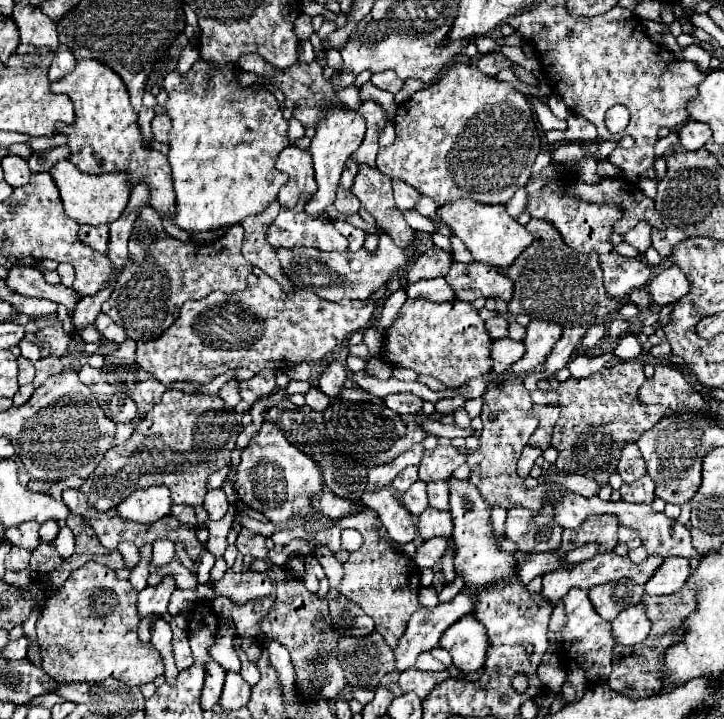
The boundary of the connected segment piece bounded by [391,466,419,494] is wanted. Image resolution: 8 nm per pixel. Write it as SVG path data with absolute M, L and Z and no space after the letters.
M409 466L409 468L405 468L403 472L399 472L399 474L395 476L395 480L391 482L391 488L393 488L397 494L401 494L401 492L405 492L415 480L419 480L419 476L417 476L417 466Z

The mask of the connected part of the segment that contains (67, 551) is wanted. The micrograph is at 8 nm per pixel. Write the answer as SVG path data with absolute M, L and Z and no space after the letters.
M65 526L65 528L61 528L53 544L55 544L55 548L57 548L59 556L63 556L63 558L69 558L69 556L73 554L73 546L75 546L75 540L73 540L73 534L71 534L71 530L69 530L67 526Z

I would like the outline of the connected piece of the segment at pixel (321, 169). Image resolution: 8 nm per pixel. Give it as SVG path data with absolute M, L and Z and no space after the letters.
M333 110L333 112L329 112L329 116L325 116L325 120L319 122L315 136L311 140L311 146L309 146L309 152L313 156L315 182L319 186L315 196L305 204L305 212L309 216L315 216L315 218L327 216L327 208L335 200L335 190L339 186L343 166L349 160L349 156L359 148L363 136L365 136L365 120L363 120L363 116L359 116L353 110Z

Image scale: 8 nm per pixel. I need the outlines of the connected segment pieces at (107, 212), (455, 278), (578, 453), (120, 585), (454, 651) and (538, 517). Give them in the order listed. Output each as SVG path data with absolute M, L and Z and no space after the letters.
M61 160L49 170L49 174L53 176L53 180L61 192L65 212L79 224L89 224L89 226L111 224L121 216L121 212L129 204L131 182L129 182L129 176L123 172L95 176L95 174L85 174L85 172L77 170L77 166L71 164L69 160Z
M453 262L445 278L453 284L457 298L465 302L495 296L507 302L513 298L513 280L501 274L495 266L485 266L481 262Z
M639 360L623 362L613 368L603 368L587 378L569 378L559 384L561 416L553 428L551 446L559 452L555 462L559 472L577 472L593 476L599 486L609 480L609 470L615 472L621 448L637 442L639 436L653 428L667 414L661 406L643 406L637 400L637 390L643 384L643 364Z
M89 562L73 570L63 588L53 592L45 600L41 616L37 620L37 642L41 646L43 670L57 682L99 682L113 676L129 686L143 686L163 676L163 662L159 658L159 652L155 648L141 646L137 640L139 614L135 608L135 600L137 592L129 584L129 580L117 580L111 568Z
M473 614L463 616L441 636L441 648L451 654L461 672L475 672L485 664L485 650L489 648L485 626Z
M547 502L541 512L532 512L519 505L507 511L505 538L513 540L521 552L557 550L561 546L561 536L563 528L553 520L551 502Z

